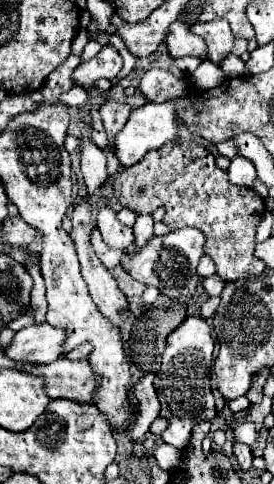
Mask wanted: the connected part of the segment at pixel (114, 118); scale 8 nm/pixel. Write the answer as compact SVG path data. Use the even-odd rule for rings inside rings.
M105 102L99 112L105 124L105 132L109 136L109 150L113 148L113 134L117 134L117 130L121 130L121 126L127 122L129 114L131 114L131 106L129 104L121 104L121 102Z

